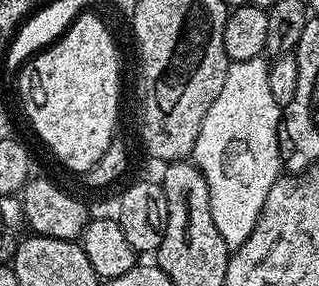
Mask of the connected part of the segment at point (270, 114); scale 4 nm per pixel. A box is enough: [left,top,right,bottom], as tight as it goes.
[193,57,281,252]

